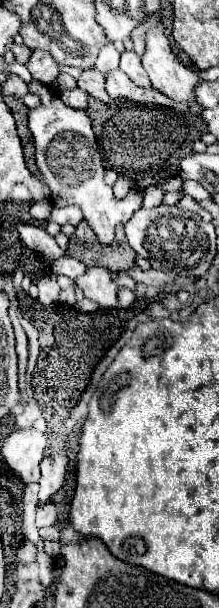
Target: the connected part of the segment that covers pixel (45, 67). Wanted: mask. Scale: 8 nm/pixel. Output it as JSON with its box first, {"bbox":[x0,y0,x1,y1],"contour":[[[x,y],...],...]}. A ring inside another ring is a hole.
{"bbox":[26,50,60,84],"contour":[[[34,50],[32,56],[30,56],[30,60],[26,62],[26,68],[30,70],[32,78],[38,80],[38,82],[42,82],[42,84],[52,84],[54,78],[60,74],[58,64],[44,50]]]}

